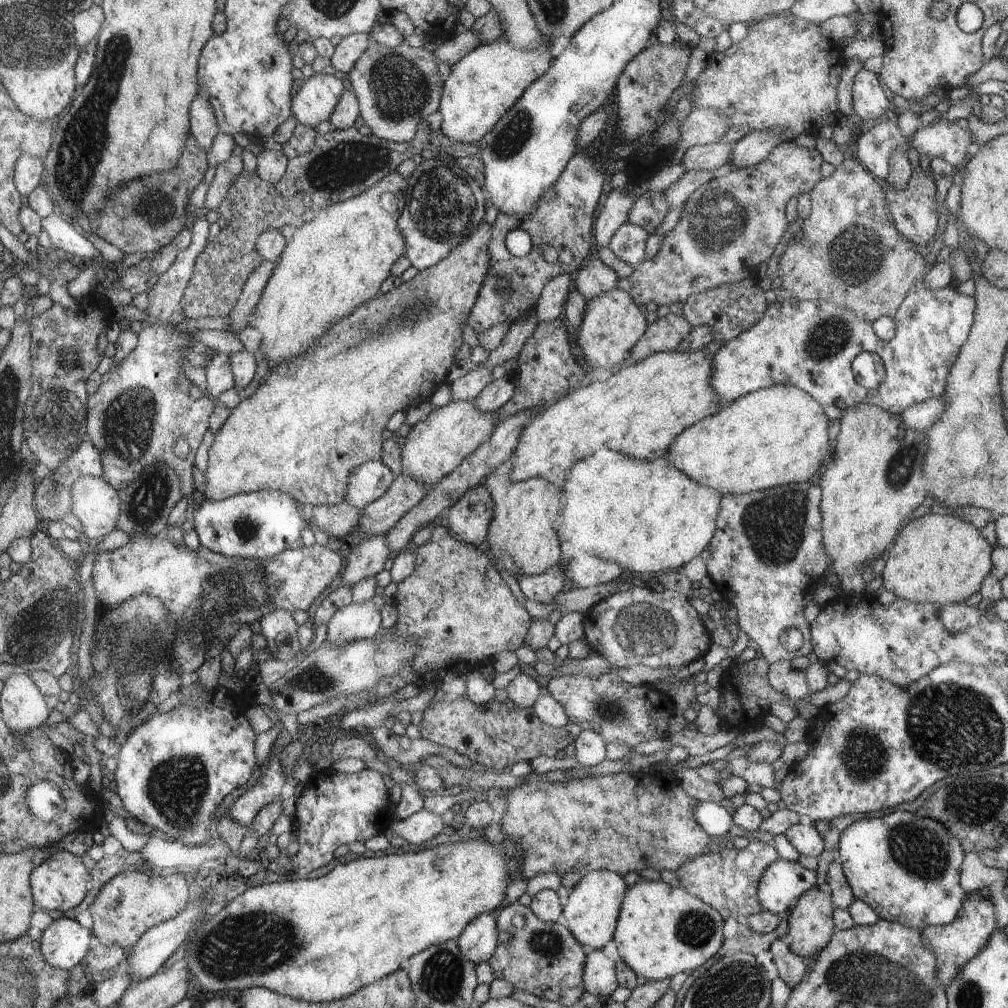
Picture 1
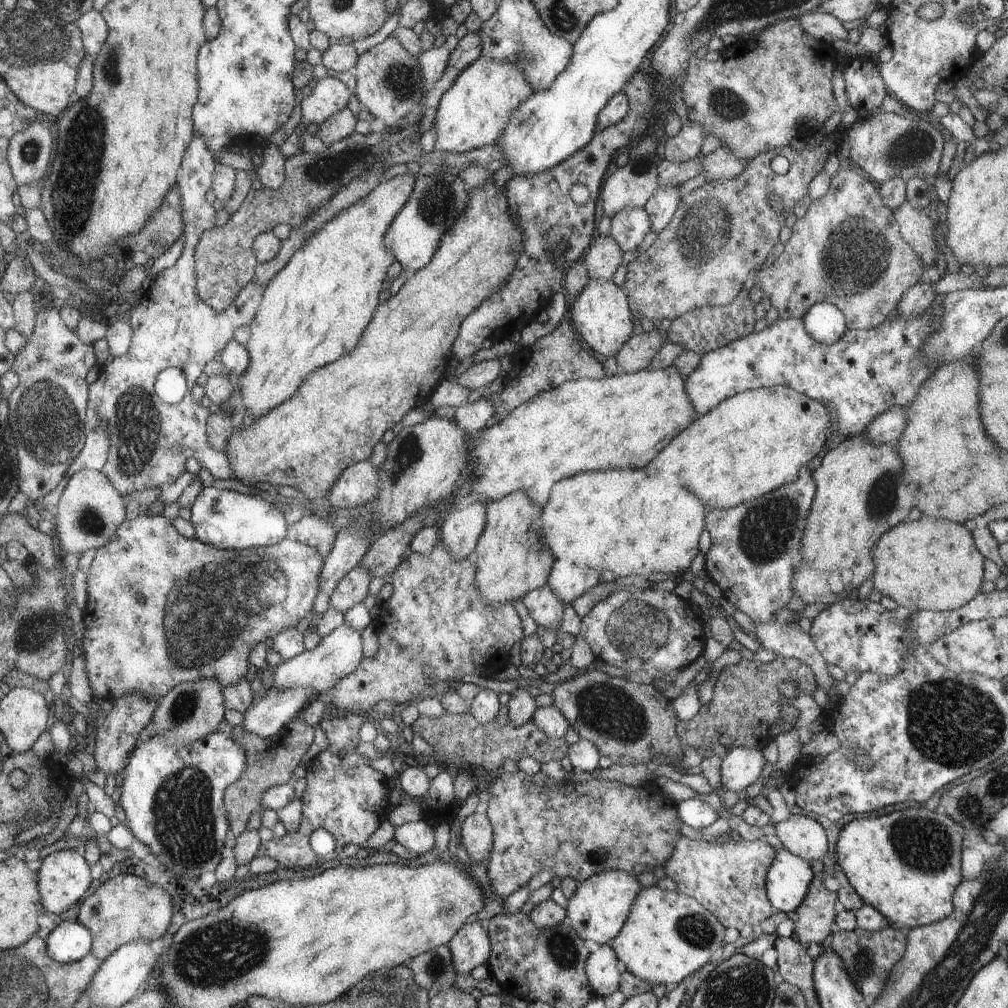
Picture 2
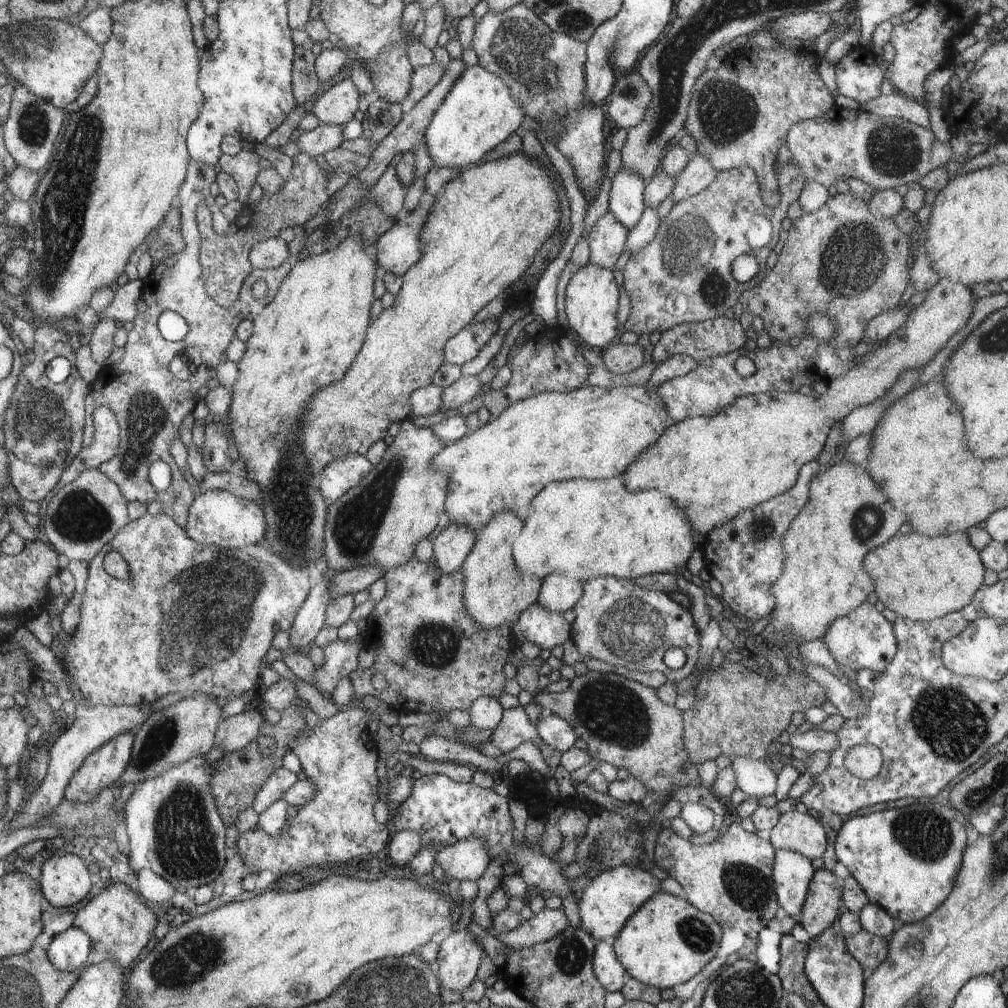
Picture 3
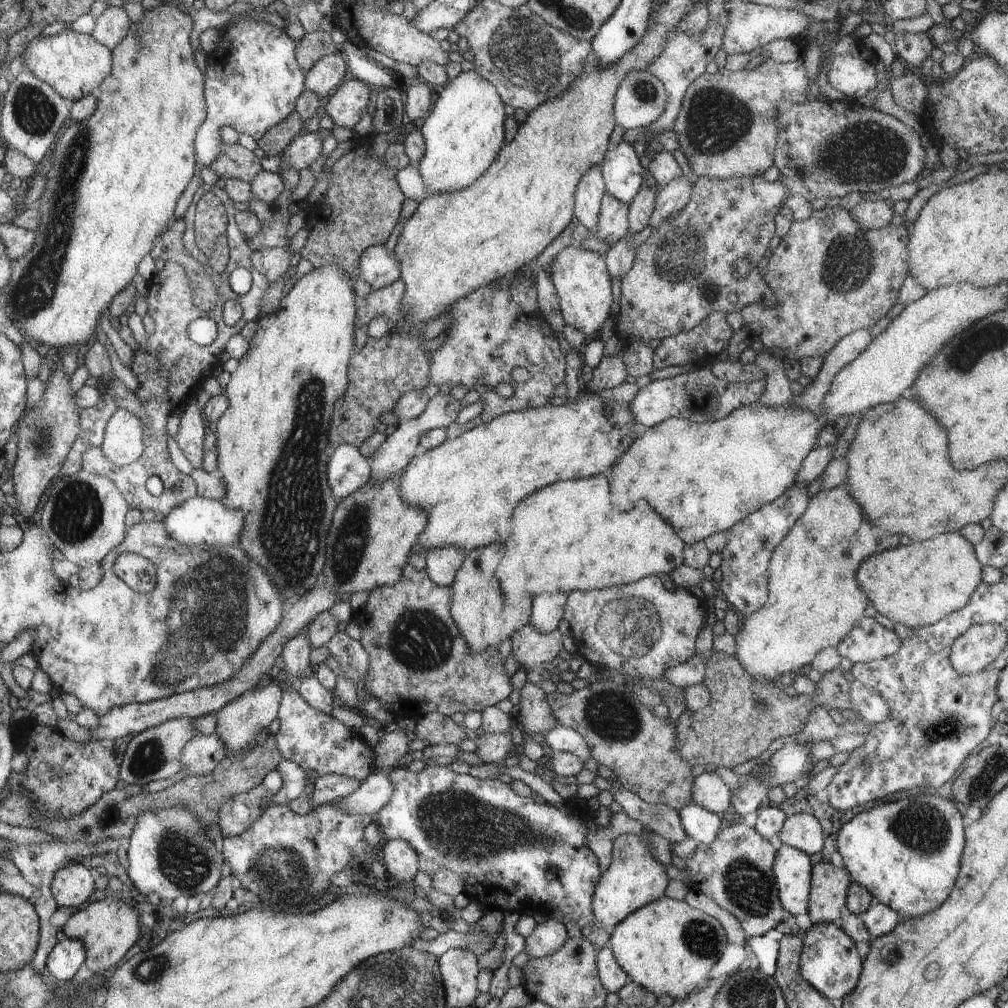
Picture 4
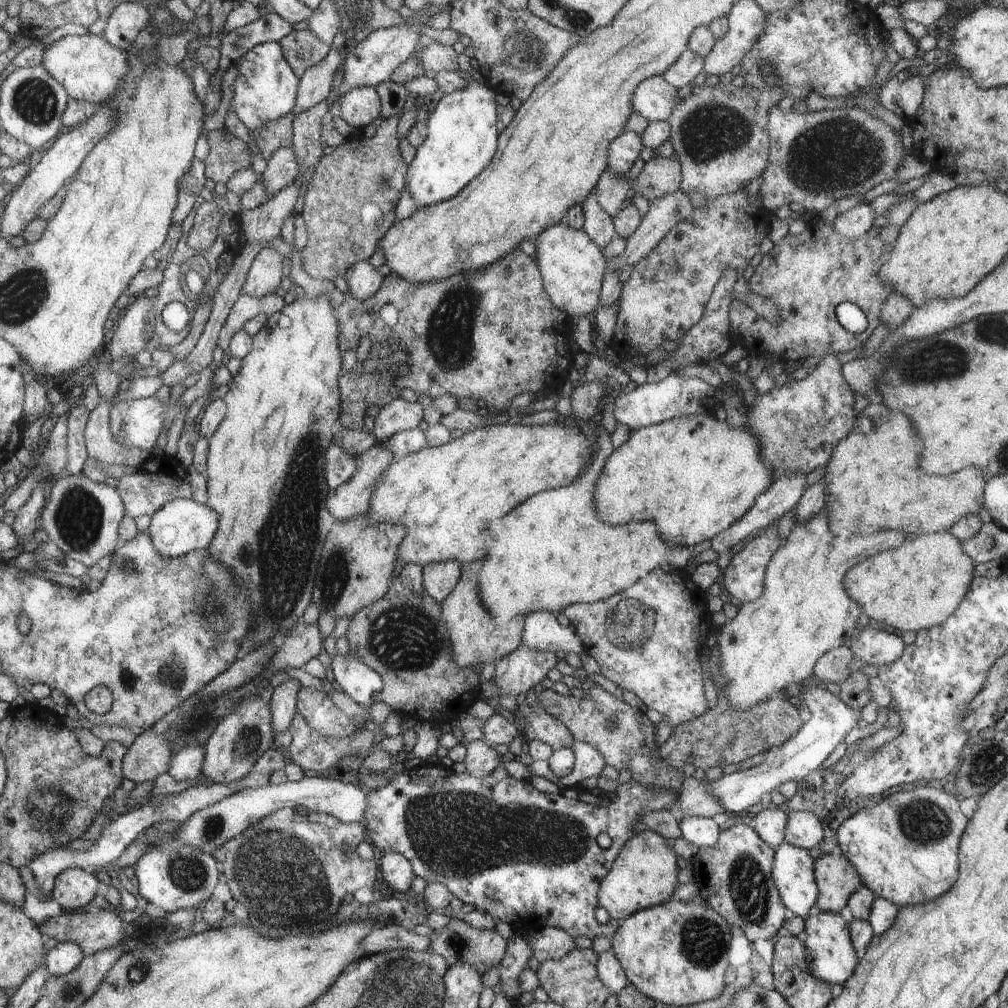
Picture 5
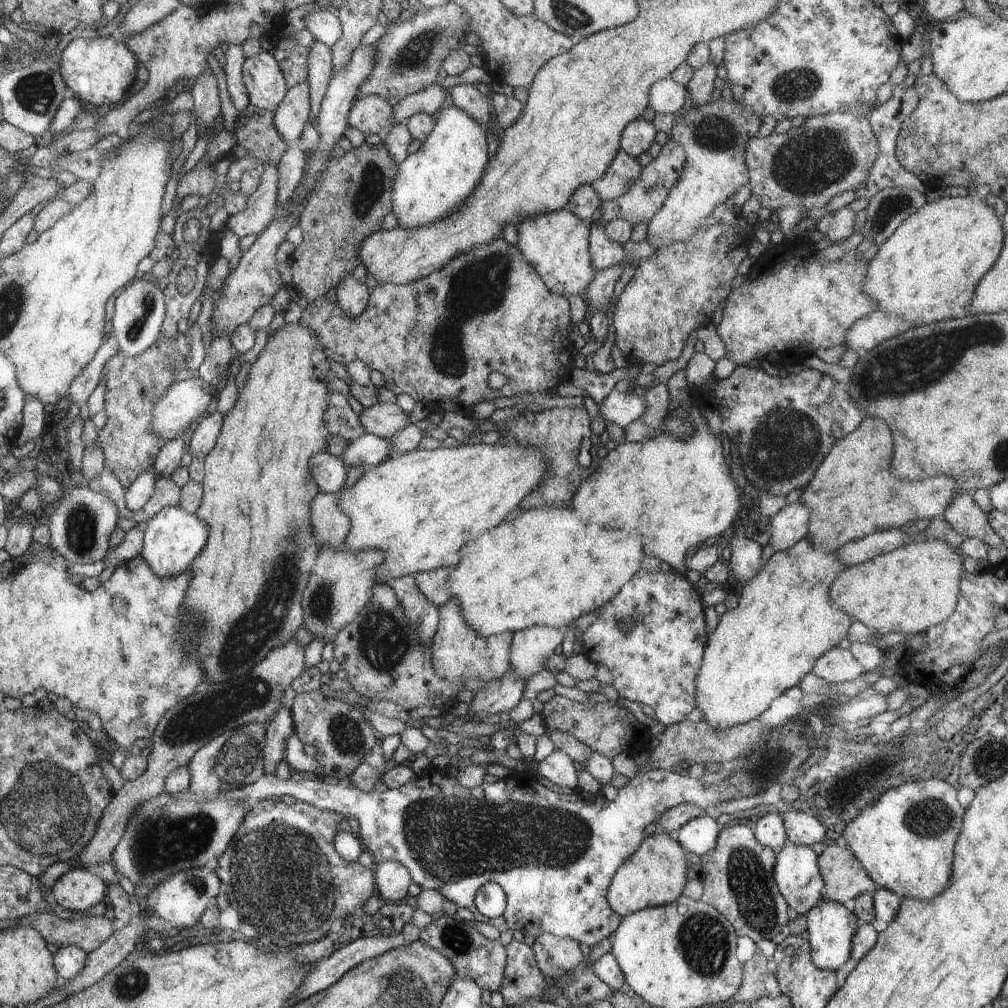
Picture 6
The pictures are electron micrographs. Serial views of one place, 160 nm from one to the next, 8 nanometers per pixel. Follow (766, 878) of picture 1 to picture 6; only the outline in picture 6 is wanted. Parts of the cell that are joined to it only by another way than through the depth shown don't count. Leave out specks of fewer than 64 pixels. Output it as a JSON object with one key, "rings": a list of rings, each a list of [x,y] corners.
{"rings":[[[786,842],[784,848],[775,855],[773,875],[780,894],[786,900],[792,914],[805,915],[823,899],[825,880],[819,869],[818,855],[806,845]]]}

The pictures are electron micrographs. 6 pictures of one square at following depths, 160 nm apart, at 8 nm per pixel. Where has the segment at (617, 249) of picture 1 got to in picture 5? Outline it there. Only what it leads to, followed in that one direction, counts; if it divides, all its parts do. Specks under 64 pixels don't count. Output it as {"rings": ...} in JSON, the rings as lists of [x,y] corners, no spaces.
{"rings":[[[634,131],[622,133],[610,146],[607,161],[609,166],[606,171],[626,176],[634,162],[638,160],[639,152],[644,145],[641,134]]]}

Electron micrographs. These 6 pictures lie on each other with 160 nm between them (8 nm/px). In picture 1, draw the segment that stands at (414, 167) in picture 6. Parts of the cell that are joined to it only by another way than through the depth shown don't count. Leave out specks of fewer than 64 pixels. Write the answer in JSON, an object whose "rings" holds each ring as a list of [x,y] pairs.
{"rings":[[[501,38],[493,43],[480,44],[451,67],[451,73],[442,85],[444,91],[439,107],[439,111],[443,116],[440,129],[443,135],[455,143],[468,143],[473,146],[482,142],[486,134],[497,126],[497,122],[502,118],[502,115],[509,111],[521,98],[522,94],[552,66],[552,60],[555,58],[552,54],[554,39],[546,38],[547,44],[534,51],[517,49],[506,38]]]}

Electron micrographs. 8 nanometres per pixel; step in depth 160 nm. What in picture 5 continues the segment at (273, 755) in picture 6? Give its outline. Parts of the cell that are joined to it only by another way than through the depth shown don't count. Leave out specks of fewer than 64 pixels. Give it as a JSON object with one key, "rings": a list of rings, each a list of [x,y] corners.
{"rings":[[[289,678],[280,686],[271,688],[271,692],[268,694],[269,707],[272,709],[271,730],[274,740],[274,735],[282,734],[282,732],[289,730],[291,723],[295,719],[295,714],[297,713],[297,694],[300,687],[302,686],[297,680]]]}

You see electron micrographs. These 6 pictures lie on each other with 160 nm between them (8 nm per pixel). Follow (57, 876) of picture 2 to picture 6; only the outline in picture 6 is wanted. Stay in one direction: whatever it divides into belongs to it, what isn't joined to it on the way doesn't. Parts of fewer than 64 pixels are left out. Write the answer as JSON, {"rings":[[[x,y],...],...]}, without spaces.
{"rings":[[[72,868],[62,874],[50,894],[54,895],[58,906],[82,913],[88,906],[96,906],[104,900],[106,884],[88,868]]]}

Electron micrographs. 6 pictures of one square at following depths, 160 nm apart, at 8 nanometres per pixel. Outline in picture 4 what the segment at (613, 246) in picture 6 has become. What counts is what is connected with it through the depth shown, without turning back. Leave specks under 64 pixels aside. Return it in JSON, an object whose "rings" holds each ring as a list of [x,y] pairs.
{"rings":[[[597,165],[582,178],[576,190],[576,217],[593,235],[599,226],[601,202],[605,196],[605,179],[601,165]]]}

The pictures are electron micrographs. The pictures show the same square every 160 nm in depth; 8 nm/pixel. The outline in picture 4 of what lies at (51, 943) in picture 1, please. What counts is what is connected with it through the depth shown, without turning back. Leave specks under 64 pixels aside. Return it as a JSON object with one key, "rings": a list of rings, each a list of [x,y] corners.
{"rings":[[[68,937],[58,941],[46,961],[48,975],[54,981],[70,980],[84,964],[86,955],[82,941]]]}

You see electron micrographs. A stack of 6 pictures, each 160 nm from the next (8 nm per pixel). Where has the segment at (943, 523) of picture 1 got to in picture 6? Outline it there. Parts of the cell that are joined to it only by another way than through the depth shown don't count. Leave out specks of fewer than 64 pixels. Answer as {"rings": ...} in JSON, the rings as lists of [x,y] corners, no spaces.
{"rings":[[[936,539],[912,541],[890,554],[882,554],[864,564],[846,568],[830,585],[829,599],[834,607],[850,615],[854,621],[859,620],[869,629],[874,628],[876,635],[883,636],[891,632],[906,636],[924,634],[927,628],[952,616],[960,592],[959,582],[963,570],[962,558],[950,543]]]}

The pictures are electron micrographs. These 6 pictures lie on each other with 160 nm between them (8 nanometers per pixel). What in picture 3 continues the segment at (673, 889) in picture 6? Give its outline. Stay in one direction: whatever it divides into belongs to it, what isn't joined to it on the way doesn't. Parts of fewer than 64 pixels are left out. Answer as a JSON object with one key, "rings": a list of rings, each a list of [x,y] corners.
{"rings":[[[634,865],[612,867],[595,873],[590,885],[582,890],[577,905],[583,928],[594,935],[595,939],[612,941],[624,924],[656,895],[658,878],[654,878],[649,869]]]}

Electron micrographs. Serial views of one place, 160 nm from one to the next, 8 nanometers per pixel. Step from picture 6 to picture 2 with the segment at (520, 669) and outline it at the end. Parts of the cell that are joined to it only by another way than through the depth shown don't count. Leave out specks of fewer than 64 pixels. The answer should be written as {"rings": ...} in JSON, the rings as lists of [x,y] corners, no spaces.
{"rings":[[[560,559],[553,562],[548,586],[564,604],[572,604],[598,584],[600,573]]]}

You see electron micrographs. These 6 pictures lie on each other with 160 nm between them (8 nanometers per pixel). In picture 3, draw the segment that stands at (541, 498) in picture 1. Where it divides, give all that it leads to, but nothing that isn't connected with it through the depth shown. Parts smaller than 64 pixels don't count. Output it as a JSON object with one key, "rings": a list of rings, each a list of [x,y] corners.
{"rings":[[[498,513],[488,527],[475,534],[474,546],[460,567],[466,582],[467,612],[482,628],[512,627],[520,620],[523,610],[537,602],[542,579],[532,574],[521,575],[513,556],[513,543],[523,526],[524,521],[515,513]]]}

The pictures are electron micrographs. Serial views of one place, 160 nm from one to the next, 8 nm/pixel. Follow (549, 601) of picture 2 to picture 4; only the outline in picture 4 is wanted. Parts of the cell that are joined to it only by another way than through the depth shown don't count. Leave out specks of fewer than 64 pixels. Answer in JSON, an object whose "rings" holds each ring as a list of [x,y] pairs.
{"rings":[[[528,624],[514,634],[511,639],[511,654],[519,668],[525,672],[550,668],[554,658],[562,650],[564,636],[557,629],[551,633],[538,632]]]}

